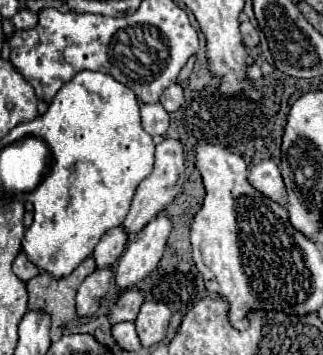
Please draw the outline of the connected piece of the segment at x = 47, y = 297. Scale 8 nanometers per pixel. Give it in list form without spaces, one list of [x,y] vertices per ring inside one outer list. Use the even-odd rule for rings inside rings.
[[[93,256],[85,258],[67,278],[51,278],[51,274],[41,272],[27,282],[29,308],[39,308],[51,314],[53,326],[65,326],[77,318],[75,294],[79,284],[95,270]]]

